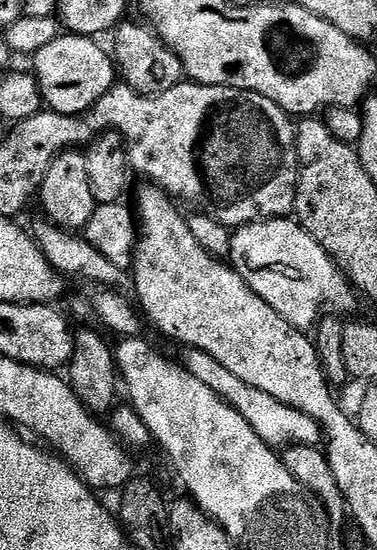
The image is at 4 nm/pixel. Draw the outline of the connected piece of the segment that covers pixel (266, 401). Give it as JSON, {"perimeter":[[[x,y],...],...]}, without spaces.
{"perimeter":[[[186,347],[183,348],[182,354],[184,354],[184,359],[182,358],[184,370],[189,371],[198,381],[202,381],[202,385],[210,385],[210,389],[214,389],[217,397],[229,403],[248,422],[250,429],[254,429],[254,433],[262,437],[267,447],[283,449],[291,445],[297,449],[303,449],[315,447],[321,442],[320,424],[316,423],[312,417],[306,417],[306,413],[298,413],[298,409],[290,409],[282,405],[282,401],[270,397],[270,393],[262,393],[262,389],[254,389],[254,385],[246,385],[246,381],[234,377],[230,369],[218,365],[218,361],[214,361],[210,353],[202,353],[202,349]]]}

